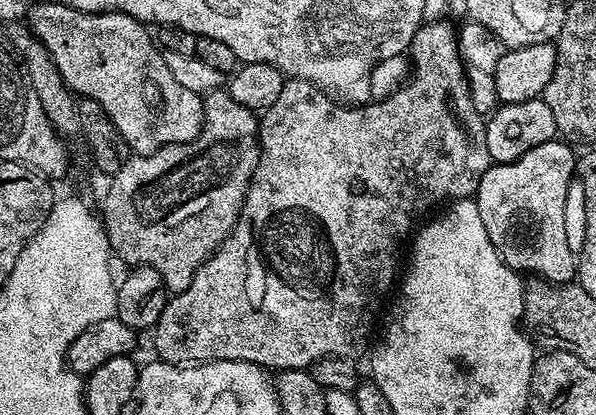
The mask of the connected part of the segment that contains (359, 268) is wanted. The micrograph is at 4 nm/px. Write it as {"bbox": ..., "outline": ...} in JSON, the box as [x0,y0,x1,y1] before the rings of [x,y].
{"bbox":[153,20,491,372],"outline":[[[431,20],[419,27],[409,47],[411,62],[415,65],[415,75],[400,90],[392,92],[380,102],[366,104],[340,104],[330,94],[324,94],[319,87],[300,78],[287,78],[277,100],[262,111],[259,118],[259,163],[251,177],[243,207],[239,209],[239,219],[231,235],[215,249],[214,254],[193,276],[193,284],[185,292],[174,295],[165,304],[165,312],[153,328],[155,350],[164,362],[194,364],[196,362],[220,362],[221,360],[241,360],[262,366],[268,372],[284,370],[307,370],[323,358],[358,359],[358,354],[367,346],[379,305],[387,293],[392,293],[397,282],[395,269],[399,266],[399,245],[408,241],[415,222],[415,210],[427,210],[438,202],[469,198],[479,187],[479,178],[491,165],[489,144],[485,144],[487,124],[484,115],[478,114],[471,99],[471,89],[467,86],[465,63],[460,54],[457,30],[447,20]]]}

